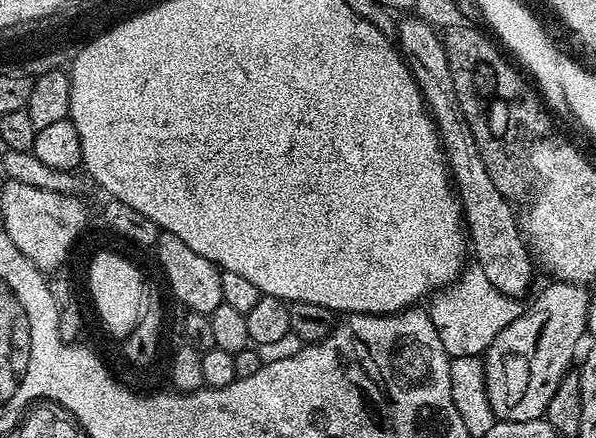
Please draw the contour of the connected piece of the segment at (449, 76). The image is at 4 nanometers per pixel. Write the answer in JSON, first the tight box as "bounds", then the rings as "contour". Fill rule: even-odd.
{"bounds":[397,18,533,300],"contour":[[[400,18],[397,23],[397,45],[421,89],[431,118],[435,120],[439,140],[443,142],[443,149],[447,152],[447,166],[457,188],[459,203],[463,207],[463,222],[473,259],[475,255],[474,262],[502,295],[522,300],[523,294],[531,287],[533,255],[517,215],[515,219],[515,211],[511,208],[514,207],[512,200],[506,199],[497,185],[493,185],[493,180],[485,169],[485,161],[481,161],[473,129],[466,113],[461,109],[459,94],[453,85],[453,73],[449,69],[449,57],[445,53],[442,34],[421,18]]]}

